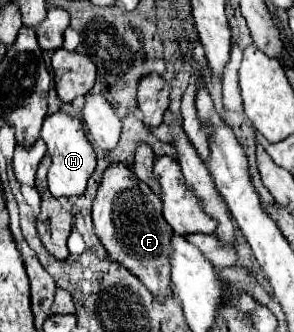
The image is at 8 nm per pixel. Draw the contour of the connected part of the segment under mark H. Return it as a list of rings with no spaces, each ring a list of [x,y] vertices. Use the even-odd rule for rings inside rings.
[[[57,112],[57,114],[51,114],[45,118],[39,136],[45,140],[47,150],[53,158],[53,164],[51,164],[49,176],[47,176],[51,194],[55,198],[81,196],[87,188],[87,180],[93,176],[95,166],[97,166],[97,156],[95,156],[95,150],[87,138],[83,122],[75,116],[65,114],[65,112]]]

